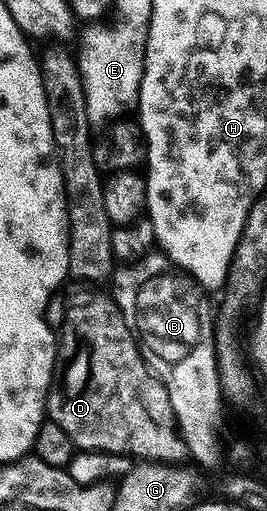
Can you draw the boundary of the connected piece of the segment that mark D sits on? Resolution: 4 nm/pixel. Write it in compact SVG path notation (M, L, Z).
M109 295L104 297L93 297L90 301L85 301L82 305L77 305L65 317L65 330L60 330L59 344L57 347L57 368L53 375L53 385L49 388L49 399L47 402L47 417L48 420L58 424L70 436L74 446L78 450L88 451L94 449L95 451L103 451L104 453L123 453L127 457L140 459L145 463L168 463L173 466L180 466L181 460L186 460L189 457L189 449L185 445L185 441L181 438L181 432L177 430L177 420L173 414L173 408L169 402L169 396L165 390L164 381L153 377L149 374L150 366L147 364L145 358L142 356L142 348L135 336L134 330L129 328L124 322L123 315L119 307Z

